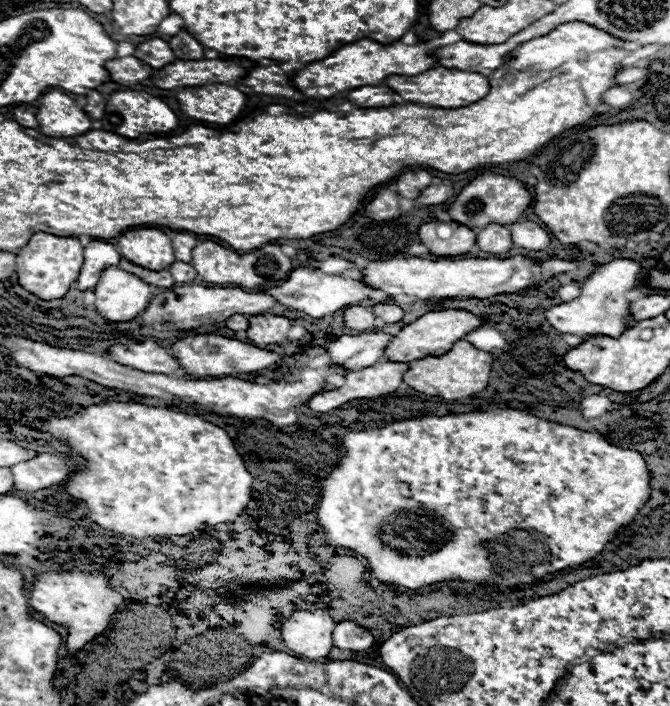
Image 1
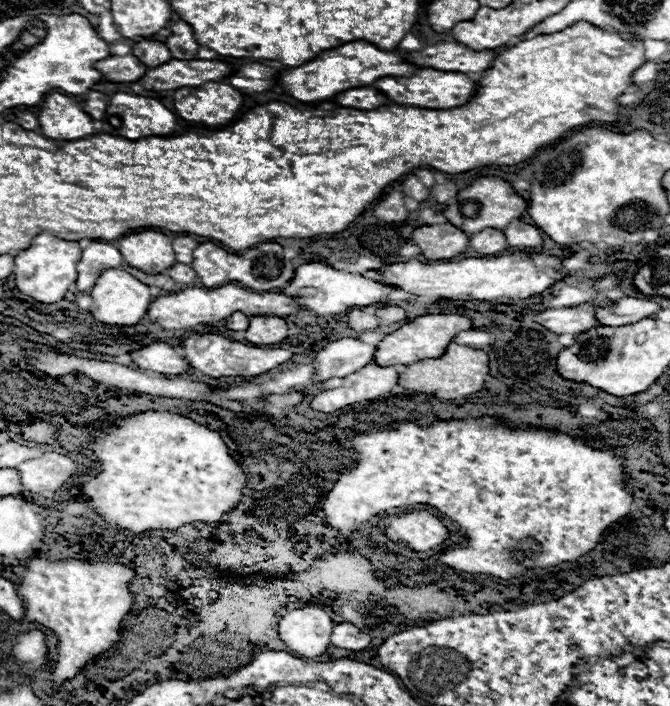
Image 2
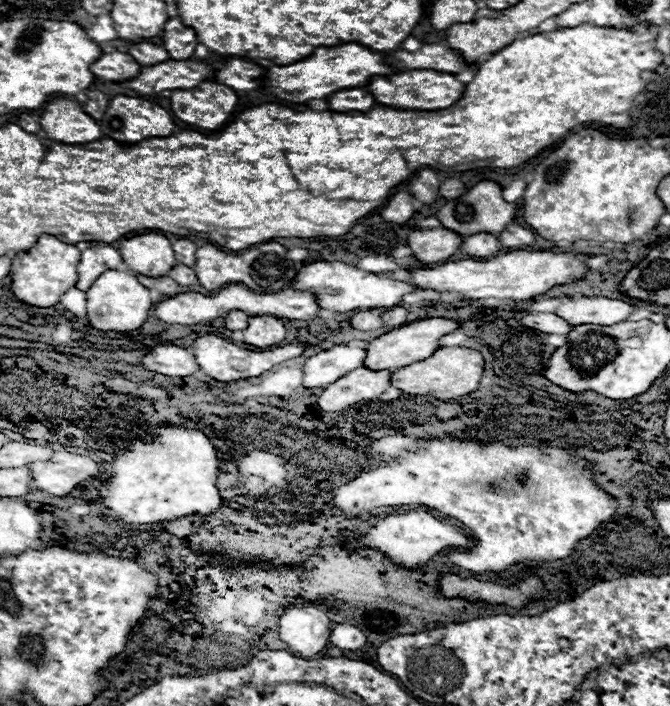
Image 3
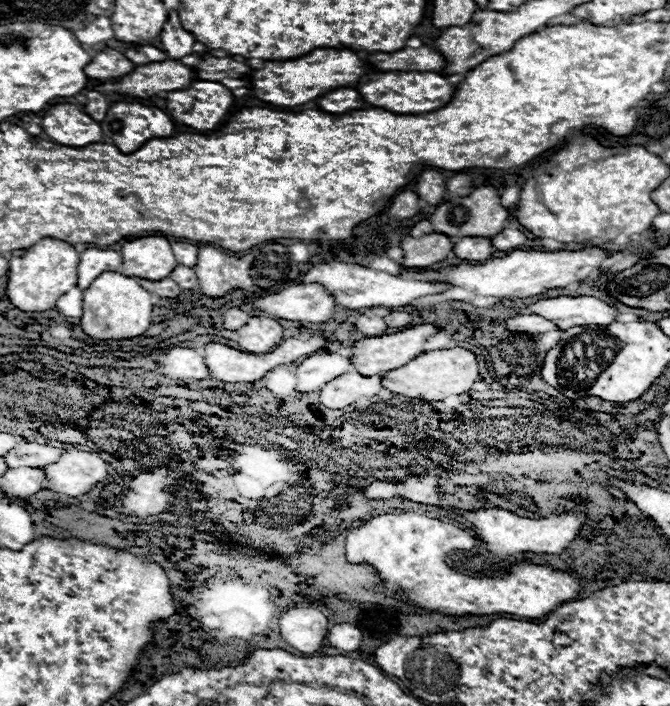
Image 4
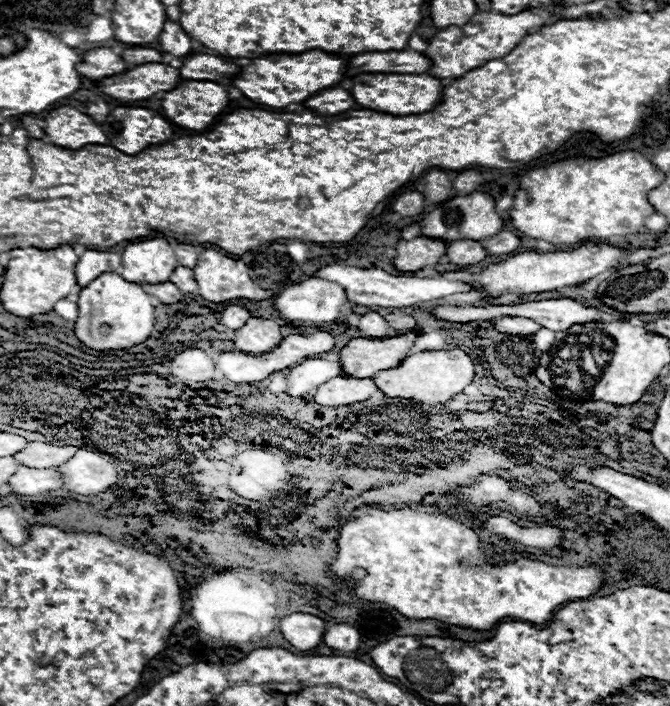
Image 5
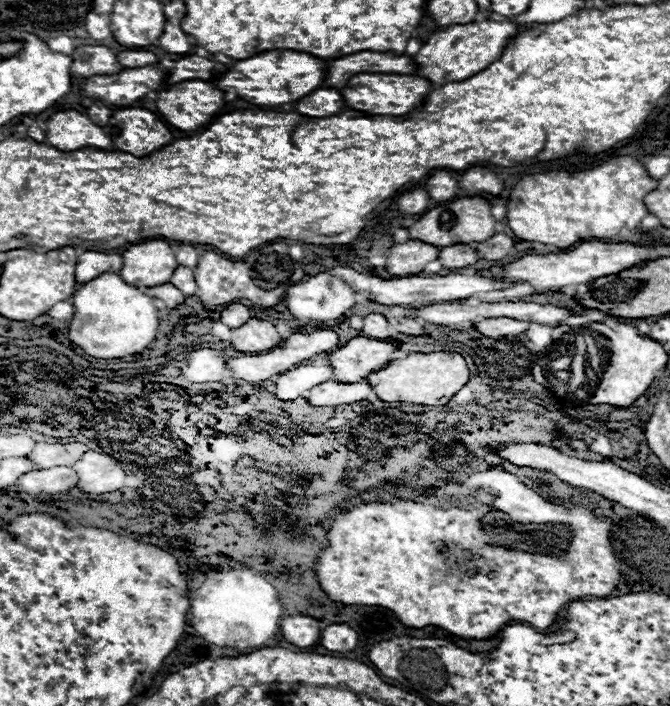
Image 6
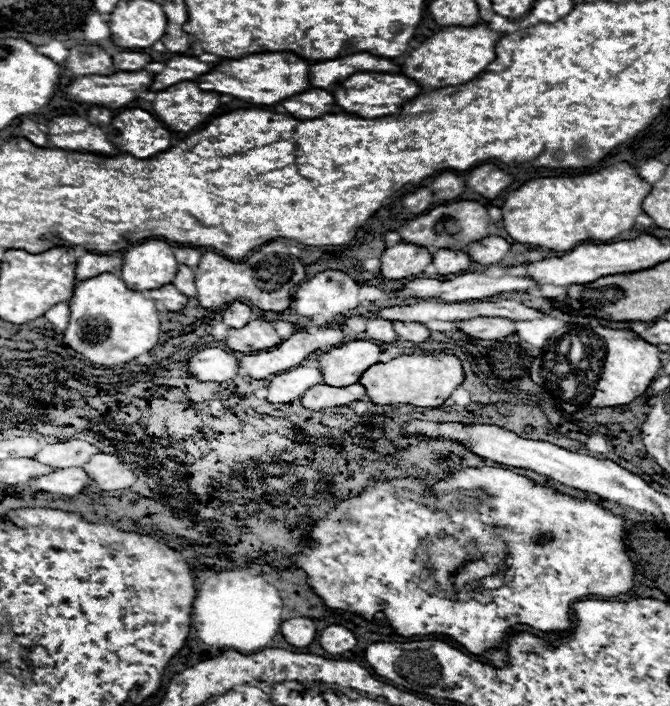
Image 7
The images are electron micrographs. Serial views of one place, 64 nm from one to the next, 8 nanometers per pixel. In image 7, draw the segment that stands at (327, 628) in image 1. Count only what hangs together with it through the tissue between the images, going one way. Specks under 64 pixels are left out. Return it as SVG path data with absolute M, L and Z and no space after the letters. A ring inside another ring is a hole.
M290 618L282 622L282 636L288 644L304 648L316 638L316 624L310 618Z

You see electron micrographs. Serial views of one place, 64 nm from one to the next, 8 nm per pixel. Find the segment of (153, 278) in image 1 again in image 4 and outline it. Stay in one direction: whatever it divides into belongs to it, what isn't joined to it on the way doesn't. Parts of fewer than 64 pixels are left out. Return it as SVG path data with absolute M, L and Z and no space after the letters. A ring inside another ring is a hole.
M164 278L160 282L146 282L140 280L140 286L144 286L148 292L158 294L160 298L178 298L182 294L182 290L176 286L176 282L172 282L170 278Z

